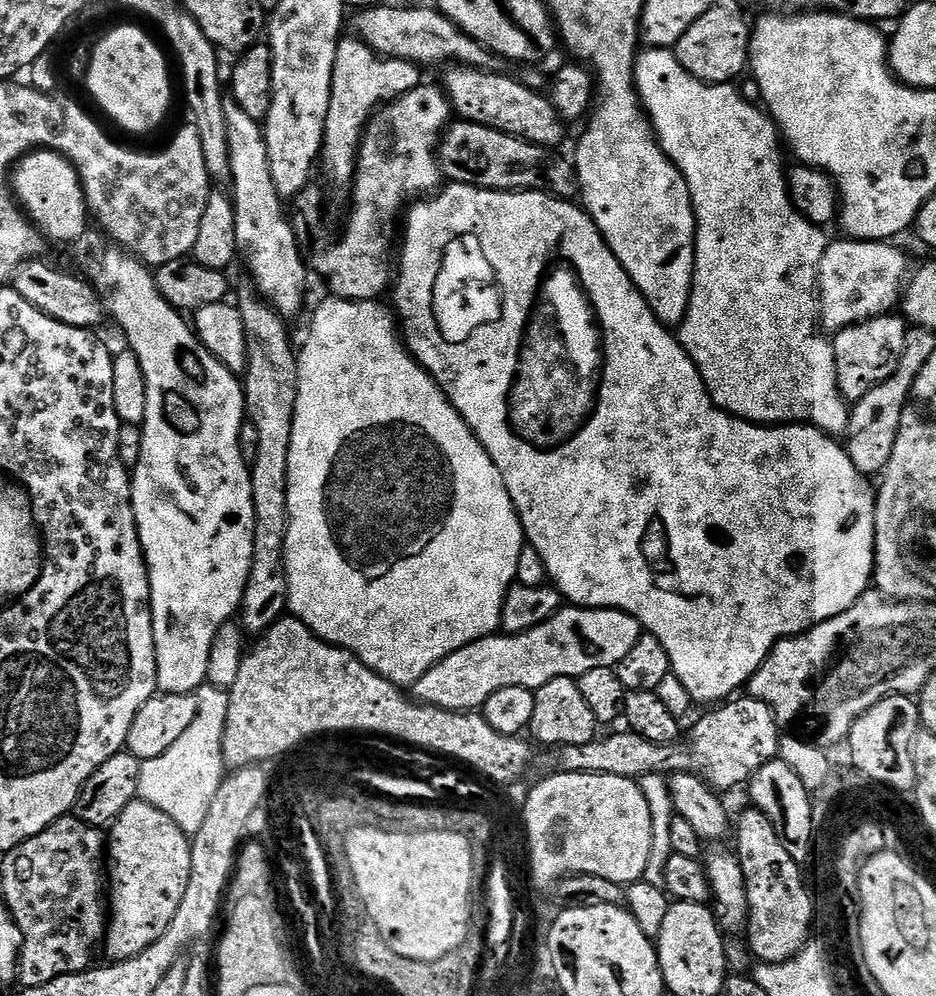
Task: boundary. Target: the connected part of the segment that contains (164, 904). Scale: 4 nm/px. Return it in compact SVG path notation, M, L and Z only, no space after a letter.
M138 798L126 806L110 828L110 919L102 941L109 961L134 958L142 954L146 946L162 938L166 926L170 926L174 914L178 914L191 874L192 842L189 833L183 832L170 814L162 814L158 806L150 806L150 802Z

